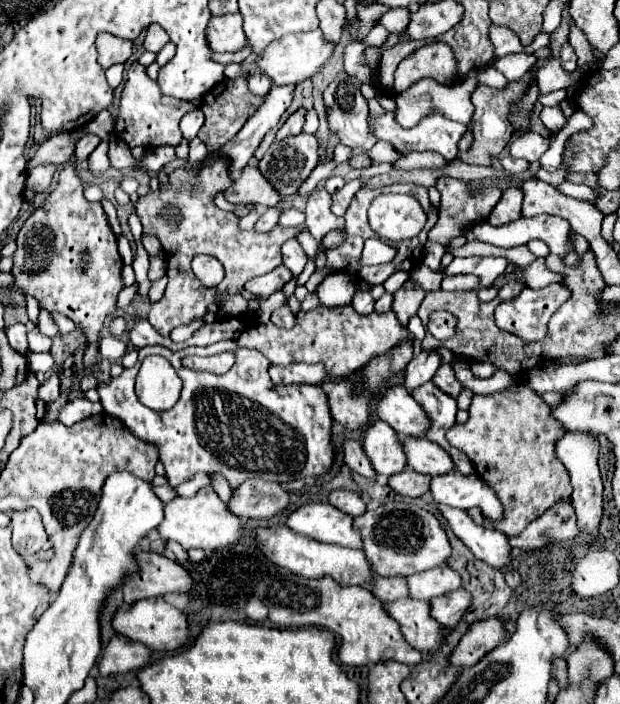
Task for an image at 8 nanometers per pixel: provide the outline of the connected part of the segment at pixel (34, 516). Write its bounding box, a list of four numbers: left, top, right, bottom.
[10,509,48,557]

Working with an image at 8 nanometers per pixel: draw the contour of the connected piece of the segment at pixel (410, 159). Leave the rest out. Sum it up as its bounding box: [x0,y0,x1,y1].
[394,153,446,171]

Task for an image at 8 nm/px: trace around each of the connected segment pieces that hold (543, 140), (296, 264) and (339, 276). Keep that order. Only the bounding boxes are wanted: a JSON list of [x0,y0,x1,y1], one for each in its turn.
[[510,131,550,163],[282,239,308,277],[318,273,356,307]]

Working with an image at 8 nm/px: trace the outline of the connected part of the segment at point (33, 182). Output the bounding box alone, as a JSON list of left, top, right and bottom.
[28,165,56,197]

